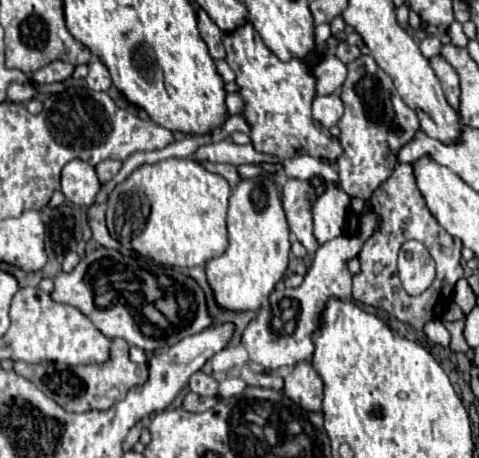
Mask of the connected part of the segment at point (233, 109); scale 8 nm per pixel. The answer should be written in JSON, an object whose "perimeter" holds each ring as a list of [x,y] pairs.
{"perimeter":[[[228,94],[226,106],[228,106],[230,114],[242,114],[244,112],[244,100],[240,94]]]}

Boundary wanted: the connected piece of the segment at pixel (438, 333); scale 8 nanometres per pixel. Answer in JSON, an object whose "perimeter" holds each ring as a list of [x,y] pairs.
{"perimeter":[[[432,320],[424,326],[424,334],[434,342],[434,344],[440,344],[440,346],[448,346],[450,344],[450,334],[446,330],[446,326],[440,322],[440,320]]]}

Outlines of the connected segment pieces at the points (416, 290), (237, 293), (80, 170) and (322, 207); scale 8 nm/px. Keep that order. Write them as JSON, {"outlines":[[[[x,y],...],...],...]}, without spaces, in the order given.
{"outlines":[[[[408,240],[398,256],[398,274],[410,296],[422,294],[434,280],[434,260],[426,246],[416,240]]],[[[268,176],[242,180],[230,196],[228,248],[222,256],[206,264],[206,278],[216,304],[230,312],[258,310],[262,300],[274,290],[274,284],[284,278],[288,256],[288,222],[274,180]]],[[[84,160],[68,162],[60,172],[60,190],[76,206],[88,208],[100,190],[96,170]]],[[[334,184],[326,186],[326,192],[314,204],[314,236],[320,244],[340,236],[344,232],[350,196]]]]}

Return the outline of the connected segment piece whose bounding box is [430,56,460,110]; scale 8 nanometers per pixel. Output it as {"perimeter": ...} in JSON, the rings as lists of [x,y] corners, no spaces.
{"perimeter":[[[434,56],[430,60],[432,64],[432,70],[436,72],[440,84],[442,84],[442,90],[446,94],[446,100],[452,108],[458,110],[458,96],[460,96],[460,80],[458,80],[458,74],[456,70],[442,58],[442,56]]]}

